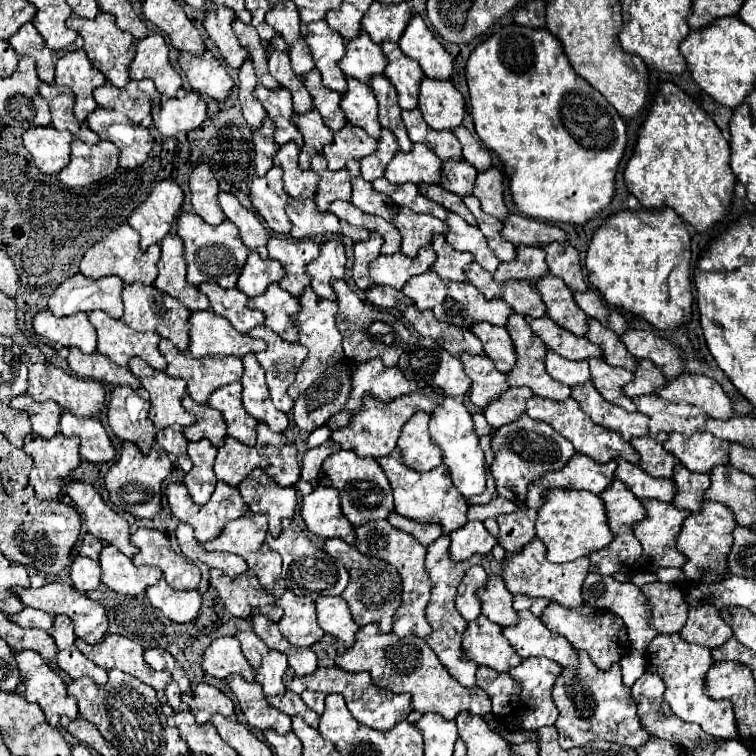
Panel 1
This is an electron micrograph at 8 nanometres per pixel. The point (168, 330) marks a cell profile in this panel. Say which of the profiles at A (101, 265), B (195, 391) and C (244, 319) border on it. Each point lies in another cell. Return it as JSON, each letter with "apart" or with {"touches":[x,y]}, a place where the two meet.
{"A":{"touches":[139,282]},"B":{"touches":[174,345]},"C":"apart"}

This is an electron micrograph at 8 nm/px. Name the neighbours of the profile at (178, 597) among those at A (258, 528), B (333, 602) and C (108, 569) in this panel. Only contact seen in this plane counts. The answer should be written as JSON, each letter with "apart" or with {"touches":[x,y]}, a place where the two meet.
{"A":"apart","B":"apart","C":{"touches":[152,585]}}

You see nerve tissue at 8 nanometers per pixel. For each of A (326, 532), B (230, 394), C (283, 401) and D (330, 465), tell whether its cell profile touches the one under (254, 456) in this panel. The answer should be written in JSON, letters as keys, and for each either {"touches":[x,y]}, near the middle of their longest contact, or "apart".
{"A":"apart","B":{"touches":[241,441]},"C":"apart","D":"apart"}

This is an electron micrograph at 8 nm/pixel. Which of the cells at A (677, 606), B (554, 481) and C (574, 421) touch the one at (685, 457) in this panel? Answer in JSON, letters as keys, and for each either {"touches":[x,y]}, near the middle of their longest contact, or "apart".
{"A":"apart","B":"apart","C":"apart"}

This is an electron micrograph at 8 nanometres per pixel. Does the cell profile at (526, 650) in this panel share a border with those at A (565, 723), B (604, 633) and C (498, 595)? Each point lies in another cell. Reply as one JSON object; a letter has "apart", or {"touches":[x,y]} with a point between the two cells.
{"A":{"touches":[578,662]},"B":{"touches":[558,633]},"C":{"touches":[515,624]}}

